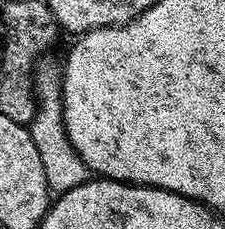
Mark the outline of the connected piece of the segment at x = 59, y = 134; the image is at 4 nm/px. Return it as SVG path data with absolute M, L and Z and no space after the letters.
M59 58L55 62L38 64L36 70L36 90L38 90L38 102L36 103L35 118L28 124L32 140L39 149L40 160L43 161L45 180L53 195L60 195L80 184L91 181L92 172L82 157L72 148L68 140L67 130L63 120L63 61Z

